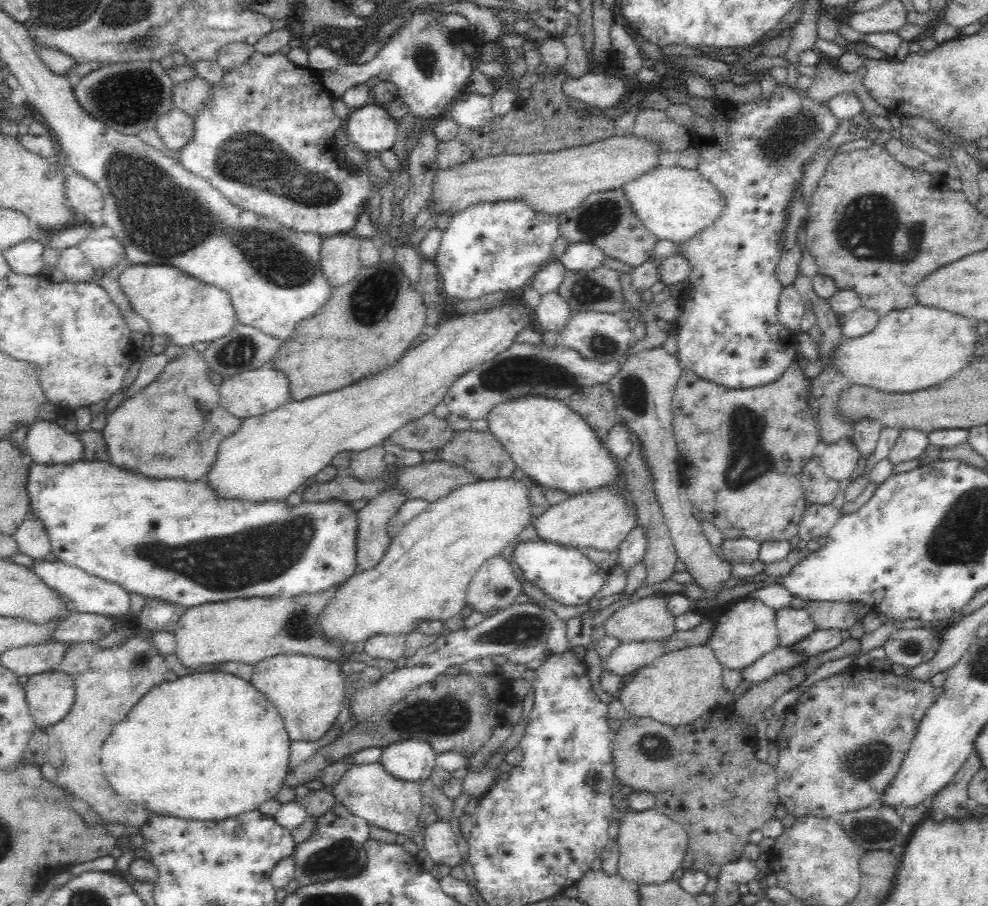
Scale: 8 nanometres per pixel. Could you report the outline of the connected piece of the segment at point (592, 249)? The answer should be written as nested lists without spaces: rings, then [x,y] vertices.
[[[577,242],[569,244],[560,261],[567,272],[588,274],[602,266],[605,258],[604,251],[592,243]]]

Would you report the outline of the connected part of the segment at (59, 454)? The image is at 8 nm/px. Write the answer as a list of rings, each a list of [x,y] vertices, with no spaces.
[[[38,419],[28,426],[24,446],[29,461],[47,465],[80,460],[84,452],[78,435],[65,431],[56,420]]]

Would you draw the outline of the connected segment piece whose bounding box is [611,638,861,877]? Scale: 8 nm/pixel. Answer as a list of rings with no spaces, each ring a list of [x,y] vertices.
[[[844,638],[836,648],[821,652],[764,682],[751,686],[738,702],[715,706],[684,726],[664,725],[650,717],[627,716],[621,721],[621,726],[612,735],[611,742],[615,779],[620,785],[630,787],[632,791],[650,792],[656,800],[655,809],[685,829],[687,851],[682,867],[686,870],[704,871],[709,877],[716,877],[722,866],[742,857],[742,848],[748,843],[750,833],[760,830],[771,820],[775,816],[776,806],[780,803],[775,769],[768,762],[758,762],[755,758],[756,722],[763,718],[762,713],[766,709],[774,706],[783,694],[797,689],[822,663],[854,655],[860,648],[859,640]]]

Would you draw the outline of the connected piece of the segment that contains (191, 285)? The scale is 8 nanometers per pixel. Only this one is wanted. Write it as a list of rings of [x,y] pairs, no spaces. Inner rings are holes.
[[[130,263],[118,279],[131,308],[148,322],[150,333],[164,337],[169,344],[188,348],[197,343],[212,343],[226,337],[239,324],[229,294],[183,273],[175,266]]]

